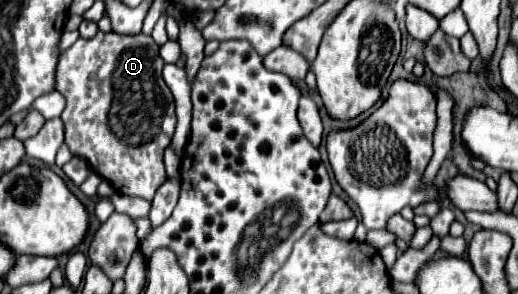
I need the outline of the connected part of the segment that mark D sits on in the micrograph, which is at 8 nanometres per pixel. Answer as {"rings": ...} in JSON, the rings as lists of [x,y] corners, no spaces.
{"rings":[[[98,31],[92,39],[78,39],[66,49],[56,69],[56,91],[66,97],[62,121],[66,127],[66,145],[70,151],[88,161],[88,165],[106,179],[118,193],[152,201],[156,189],[168,179],[164,169],[164,149],[170,145],[176,113],[174,97],[162,79],[162,57],[150,35],[118,35],[116,31]]]}

